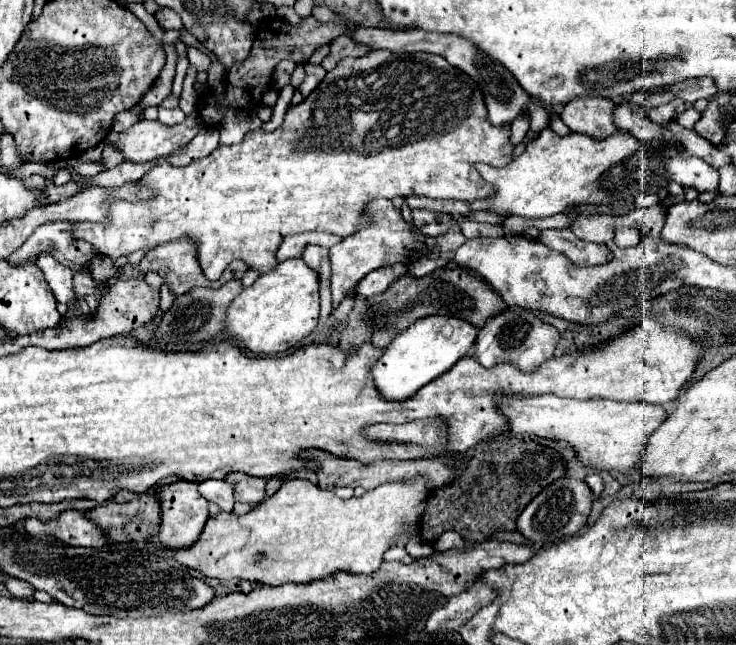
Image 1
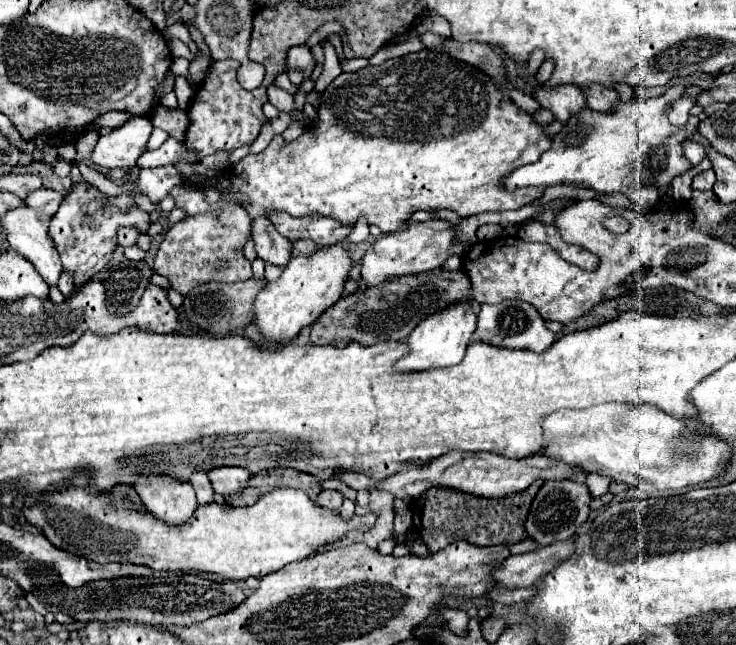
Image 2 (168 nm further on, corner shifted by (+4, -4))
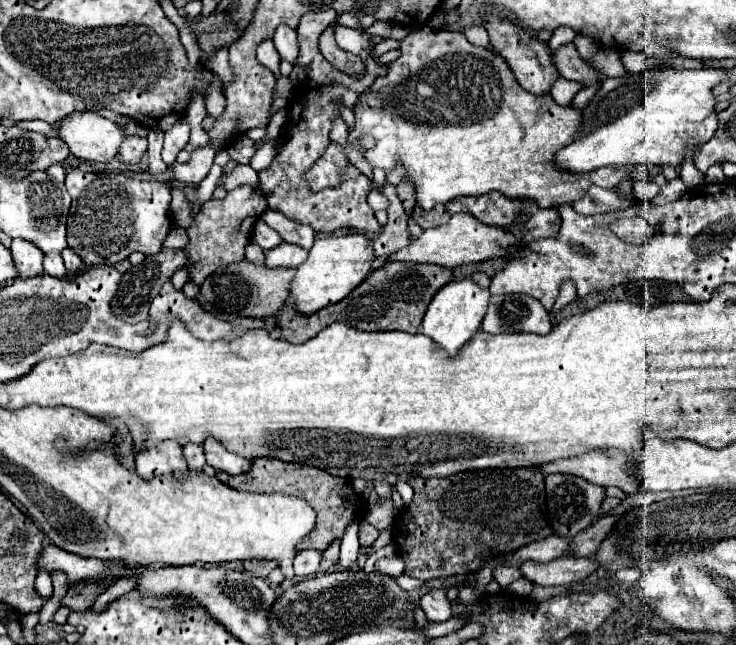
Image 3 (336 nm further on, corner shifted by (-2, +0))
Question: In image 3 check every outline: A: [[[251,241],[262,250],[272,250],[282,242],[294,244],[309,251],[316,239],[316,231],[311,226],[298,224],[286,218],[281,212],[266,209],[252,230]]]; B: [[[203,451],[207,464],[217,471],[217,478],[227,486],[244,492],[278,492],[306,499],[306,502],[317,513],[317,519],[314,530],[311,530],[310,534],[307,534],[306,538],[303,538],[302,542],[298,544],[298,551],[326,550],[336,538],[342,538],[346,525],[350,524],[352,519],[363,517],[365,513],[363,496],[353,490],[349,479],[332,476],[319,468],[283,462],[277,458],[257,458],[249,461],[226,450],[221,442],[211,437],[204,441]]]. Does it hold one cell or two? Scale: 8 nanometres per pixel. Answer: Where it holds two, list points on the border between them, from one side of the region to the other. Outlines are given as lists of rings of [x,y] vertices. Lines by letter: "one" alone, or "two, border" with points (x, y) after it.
A: two, border (260, 219), (273, 227), (281, 235), (283, 241)
B: two, border (251, 461), (249, 469), (241, 474), (231, 475), (226, 471), (217, 471)

